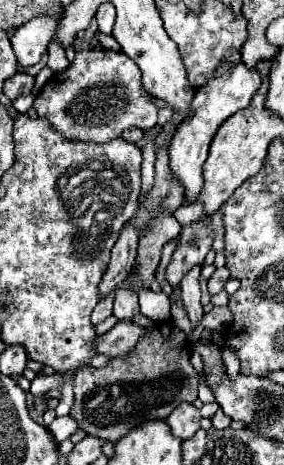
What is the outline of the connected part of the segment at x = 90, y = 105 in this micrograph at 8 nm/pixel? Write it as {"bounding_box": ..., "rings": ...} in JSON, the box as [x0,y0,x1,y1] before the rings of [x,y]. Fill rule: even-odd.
{"bounding_box":[34,49,158,143],"rings":[[[90,49],[84,53],[76,53],[74,63],[64,71],[54,75],[40,95],[34,101],[34,109],[40,119],[46,119],[60,135],[70,141],[84,141],[84,143],[108,143],[118,139],[124,129],[138,127],[138,129],[152,129],[158,123],[158,107],[152,101],[154,97],[142,87],[140,83],[140,69],[138,65],[122,51],[104,51],[104,49]]]}

